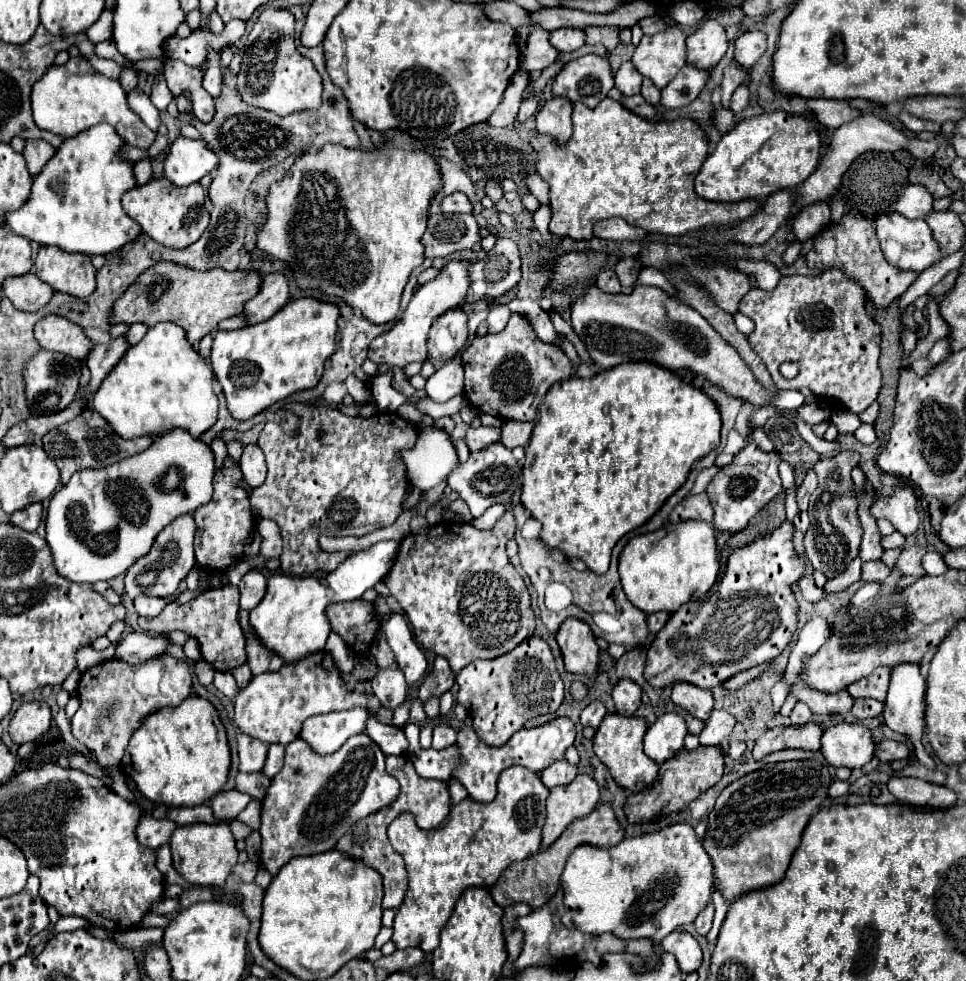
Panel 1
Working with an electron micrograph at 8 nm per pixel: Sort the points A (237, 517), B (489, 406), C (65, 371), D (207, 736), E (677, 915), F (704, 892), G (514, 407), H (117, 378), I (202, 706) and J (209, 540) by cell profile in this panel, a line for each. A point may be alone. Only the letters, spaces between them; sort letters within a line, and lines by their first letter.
A J
B G
C
D I
E F
H

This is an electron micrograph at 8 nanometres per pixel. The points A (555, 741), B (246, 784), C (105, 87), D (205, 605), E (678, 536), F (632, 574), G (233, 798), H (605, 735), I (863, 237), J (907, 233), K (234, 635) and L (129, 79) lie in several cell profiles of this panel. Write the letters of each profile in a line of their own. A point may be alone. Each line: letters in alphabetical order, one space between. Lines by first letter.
A
B
C
D K
E F
G
H
I
J
L

